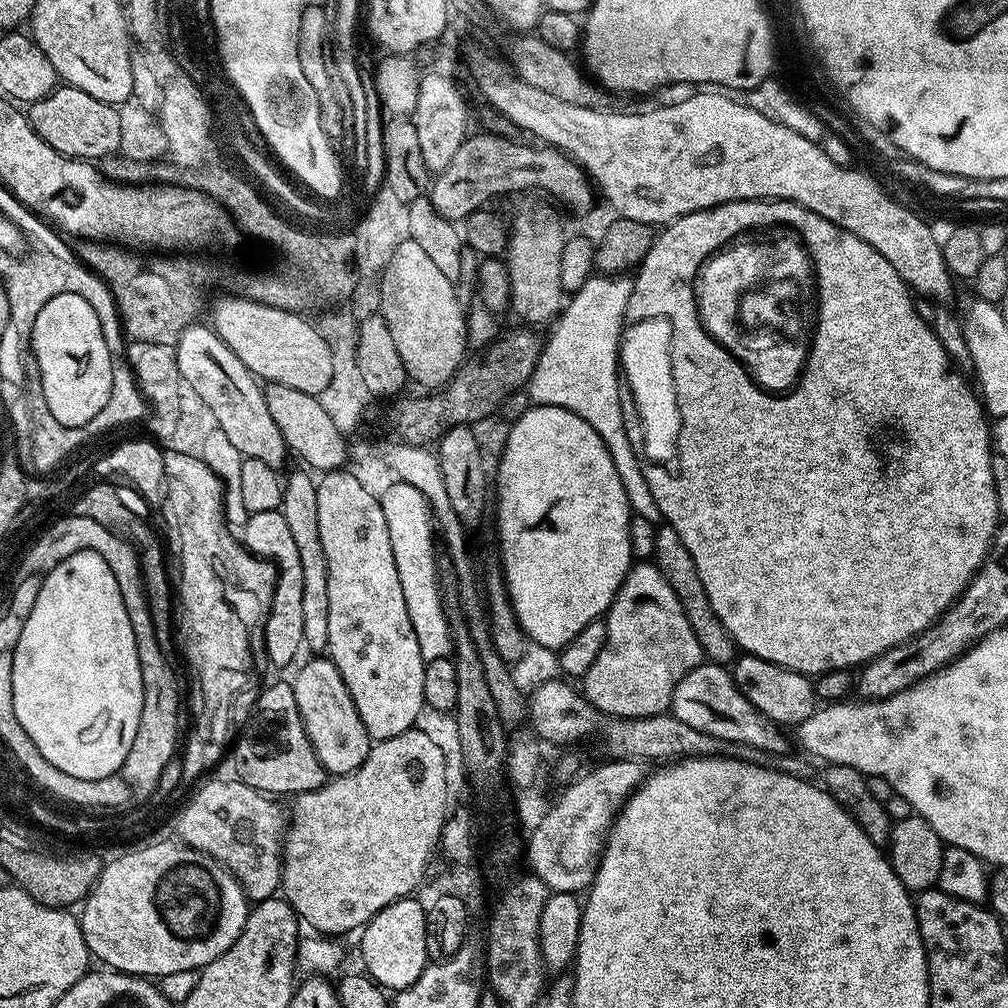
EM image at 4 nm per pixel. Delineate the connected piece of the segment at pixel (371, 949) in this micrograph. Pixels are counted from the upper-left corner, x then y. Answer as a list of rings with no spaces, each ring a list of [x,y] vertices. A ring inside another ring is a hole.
[[[416,898],[396,900],[378,910],[378,914],[374,914],[374,918],[364,925],[359,936],[363,971],[385,990],[408,988],[430,963],[426,950],[426,908]]]

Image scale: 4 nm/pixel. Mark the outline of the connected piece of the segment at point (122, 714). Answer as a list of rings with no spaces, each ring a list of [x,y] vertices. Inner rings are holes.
[[[86,549],[80,553],[71,554],[41,579],[38,598],[34,602],[34,610],[30,610],[30,618],[26,618],[26,626],[22,626],[22,638],[18,638],[11,654],[13,656],[14,714],[18,716],[26,733],[30,734],[30,738],[34,740],[34,745],[38,746],[42,757],[53,763],[58,770],[65,771],[66,774],[72,774],[77,778],[102,779],[117,775],[126,762],[130,748],[134,746],[139,715],[142,712],[143,686],[134,631],[131,629],[129,615],[126,614],[126,608],[123,606],[122,593],[115,581],[113,571],[110,570],[110,566],[106,564],[100,553]]]

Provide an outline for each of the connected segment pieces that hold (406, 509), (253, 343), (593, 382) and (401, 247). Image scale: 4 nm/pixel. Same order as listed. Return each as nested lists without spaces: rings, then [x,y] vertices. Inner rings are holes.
[[[396,480],[378,496],[382,514],[386,514],[386,527],[390,529],[390,547],[394,549],[394,566],[398,566],[398,582],[402,586],[402,598],[406,598],[406,614],[410,614],[410,626],[414,626],[414,638],[418,638],[418,650],[422,650],[425,662],[434,658],[452,656],[452,634],[448,631],[446,604],[440,601],[440,588],[436,585],[436,560],[432,557],[434,523],[432,511],[422,493],[404,481]]]
[[[225,295],[225,300],[216,304],[212,312],[211,327],[238,354],[242,366],[252,371],[253,376],[264,382],[290,386],[294,390],[302,390],[302,394],[318,396],[320,392],[330,386],[333,365],[331,362],[331,346],[329,337],[324,337],[310,321],[307,315],[299,312],[287,312],[275,309],[274,306],[264,305],[262,302],[250,301],[238,295]]]
[[[593,274],[586,286],[582,286],[582,290],[571,293],[558,319],[551,325],[552,333],[543,341],[538,366],[526,385],[526,391],[533,405],[545,404],[565,408],[578,414],[578,418],[590,422],[590,426],[598,430],[598,438],[606,442],[606,450],[610,450],[610,458],[614,458],[614,470],[618,470],[618,478],[622,478],[629,509],[635,515],[649,520],[651,524],[659,525],[662,517],[658,510],[656,492],[642,474],[642,457],[634,454],[633,448],[630,447],[630,437],[626,435],[626,426],[622,422],[622,406],[618,402],[618,382],[622,378],[618,371],[618,361],[622,333],[626,327],[624,311],[630,302],[632,282],[633,277],[628,274]]]
[[[405,238],[393,250],[379,286],[381,313],[394,338],[407,379],[417,380],[424,390],[436,390],[447,384],[469,351],[466,312],[459,300],[457,285],[437,269],[417,242]]]

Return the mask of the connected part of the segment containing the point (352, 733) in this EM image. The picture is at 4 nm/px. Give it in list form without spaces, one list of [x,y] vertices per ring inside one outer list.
[[[320,654],[312,659],[316,660],[306,661],[297,670],[296,680],[291,681],[294,702],[300,711],[304,728],[308,731],[310,742],[314,746],[314,754],[322,762],[325,773],[333,777],[345,776],[358,770],[358,766],[366,762],[374,741],[368,735],[366,726],[362,726],[362,718],[358,718],[358,710],[352,700],[340,695],[341,697],[332,696],[320,704],[320,676],[335,677],[336,667],[327,655]]]

